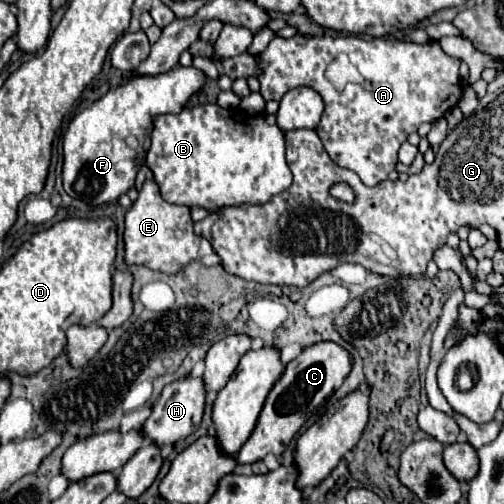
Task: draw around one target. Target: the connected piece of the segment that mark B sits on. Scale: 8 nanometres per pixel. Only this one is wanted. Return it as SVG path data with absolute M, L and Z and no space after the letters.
M199 104L193 108L183 108L177 114L155 116L151 130L151 148L147 152L145 164L151 168L165 202L187 208L197 206L209 212L241 204L267 204L275 194L287 190L293 180L293 174L285 162L283 132L279 132L275 116L249 116L243 112L221 108L217 104Z

